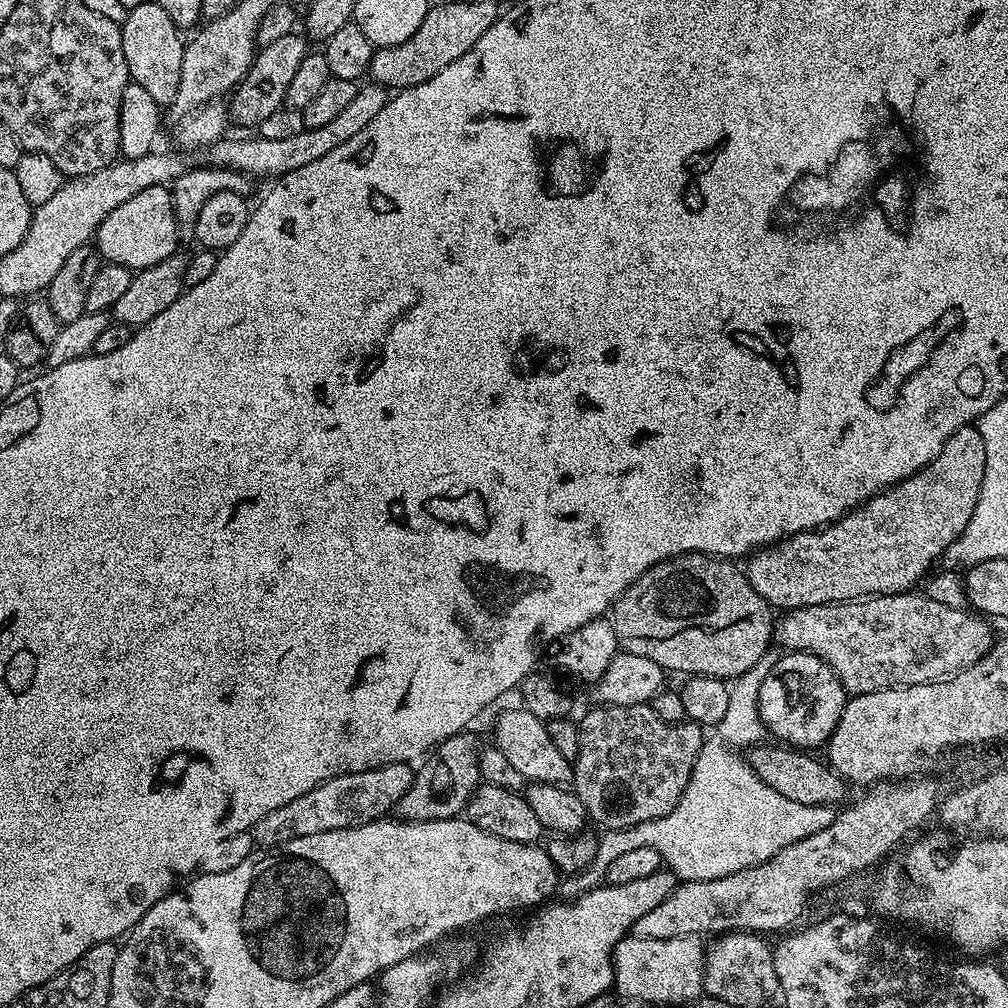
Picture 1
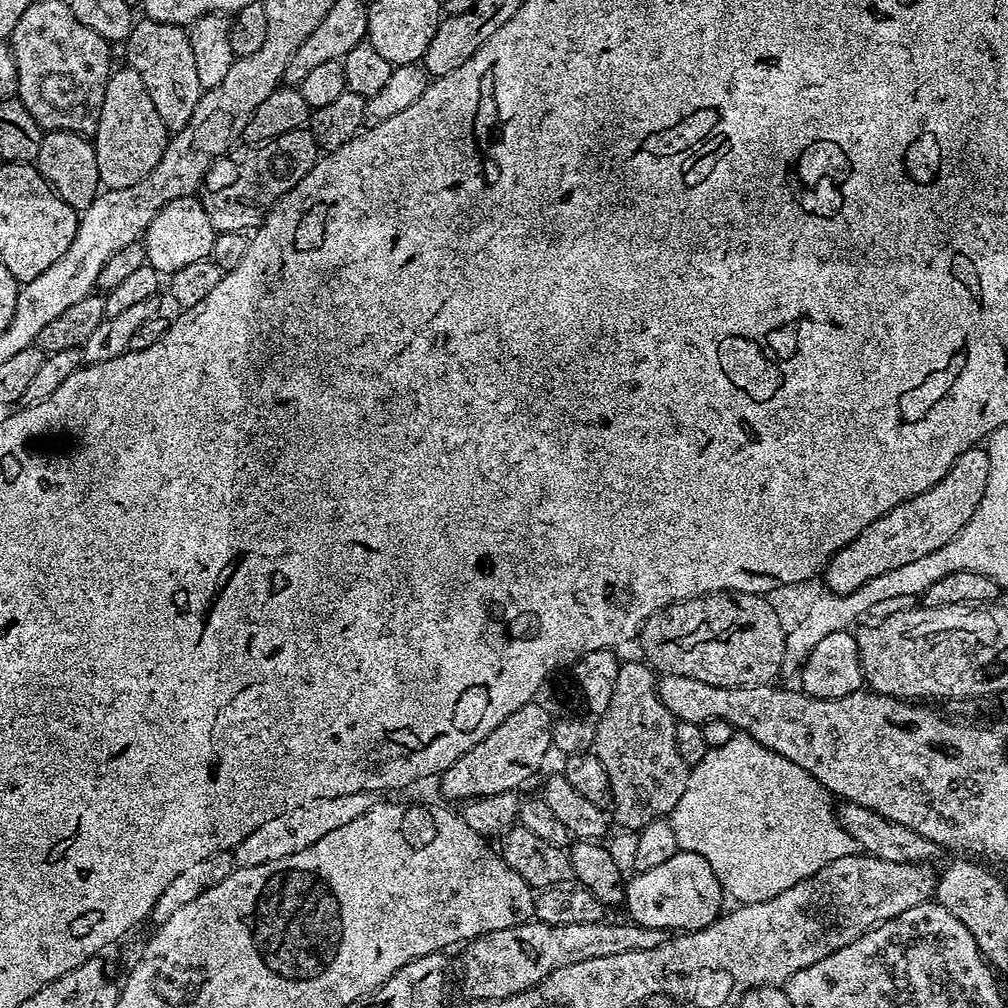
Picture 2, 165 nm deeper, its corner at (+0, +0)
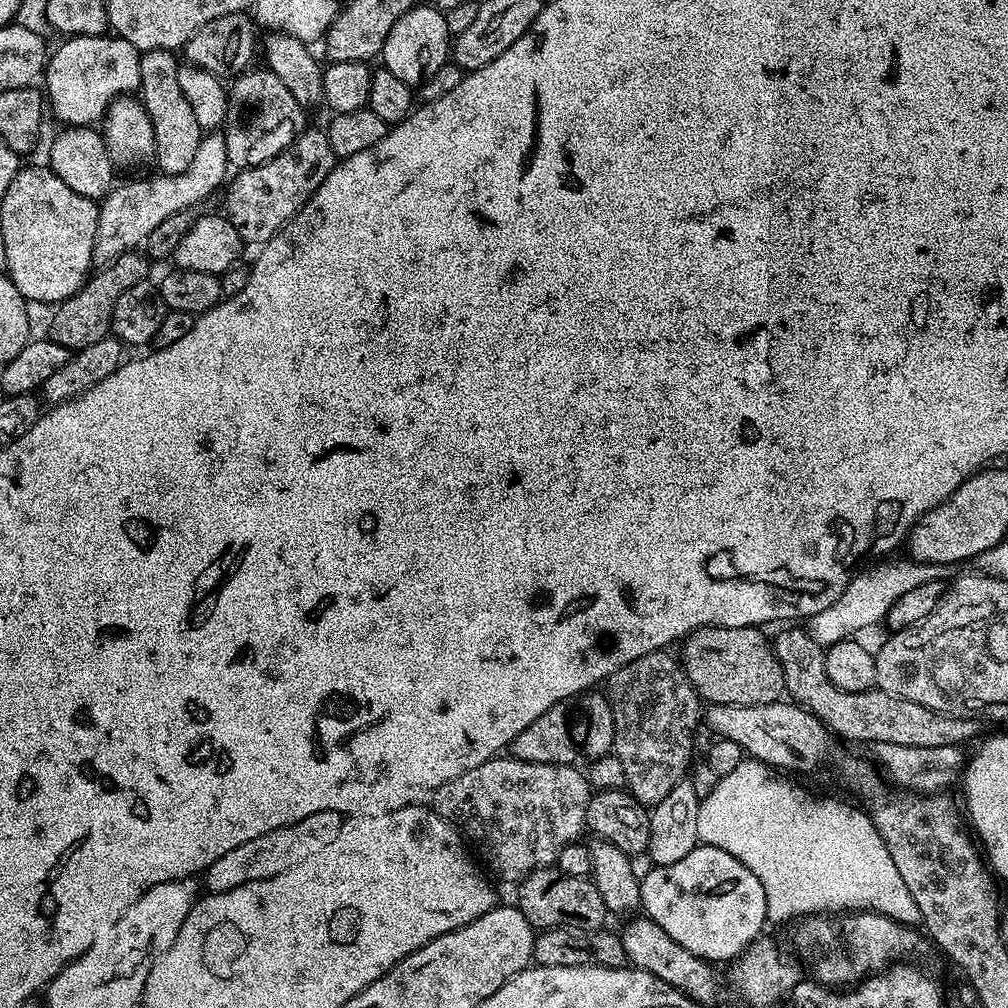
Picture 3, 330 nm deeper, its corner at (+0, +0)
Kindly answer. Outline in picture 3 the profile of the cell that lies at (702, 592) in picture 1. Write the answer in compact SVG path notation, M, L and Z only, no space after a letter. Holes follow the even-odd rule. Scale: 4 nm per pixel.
M759 627L755 628L699 628L697 632L692 633L683 641L684 656L682 655L682 663L684 666L684 673L686 678L690 678L690 682L694 686L696 695L700 697L701 701L708 704L733 704L734 706L754 706L755 704L775 704L785 695L786 689L784 687L784 675L782 674L782 666L778 662L776 653L773 652L769 637L764 637L760 633Z

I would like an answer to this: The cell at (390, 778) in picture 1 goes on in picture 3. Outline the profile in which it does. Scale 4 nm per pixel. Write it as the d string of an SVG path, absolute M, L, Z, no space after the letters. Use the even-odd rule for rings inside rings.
M322 810L318 814L310 814L302 818L302 822L294 822L290 826L282 826L278 830L270 830L258 838L250 838L250 842L242 842L242 846L234 846L222 858L218 858L203 873L202 879L209 893L234 890L234 886L274 878L290 866L298 866L310 854L324 849L326 842L334 842L334 834L338 834L342 817L338 812Z

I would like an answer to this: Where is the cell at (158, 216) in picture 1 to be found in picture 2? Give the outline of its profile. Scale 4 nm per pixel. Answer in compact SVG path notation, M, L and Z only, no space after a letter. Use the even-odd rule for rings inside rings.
M193 194L174 198L150 222L144 232L142 243L145 248L147 264L161 274L171 274L182 270L182 266L191 266L193 262L209 259L212 247L218 235L217 225L214 223L213 213L204 206L203 199Z

